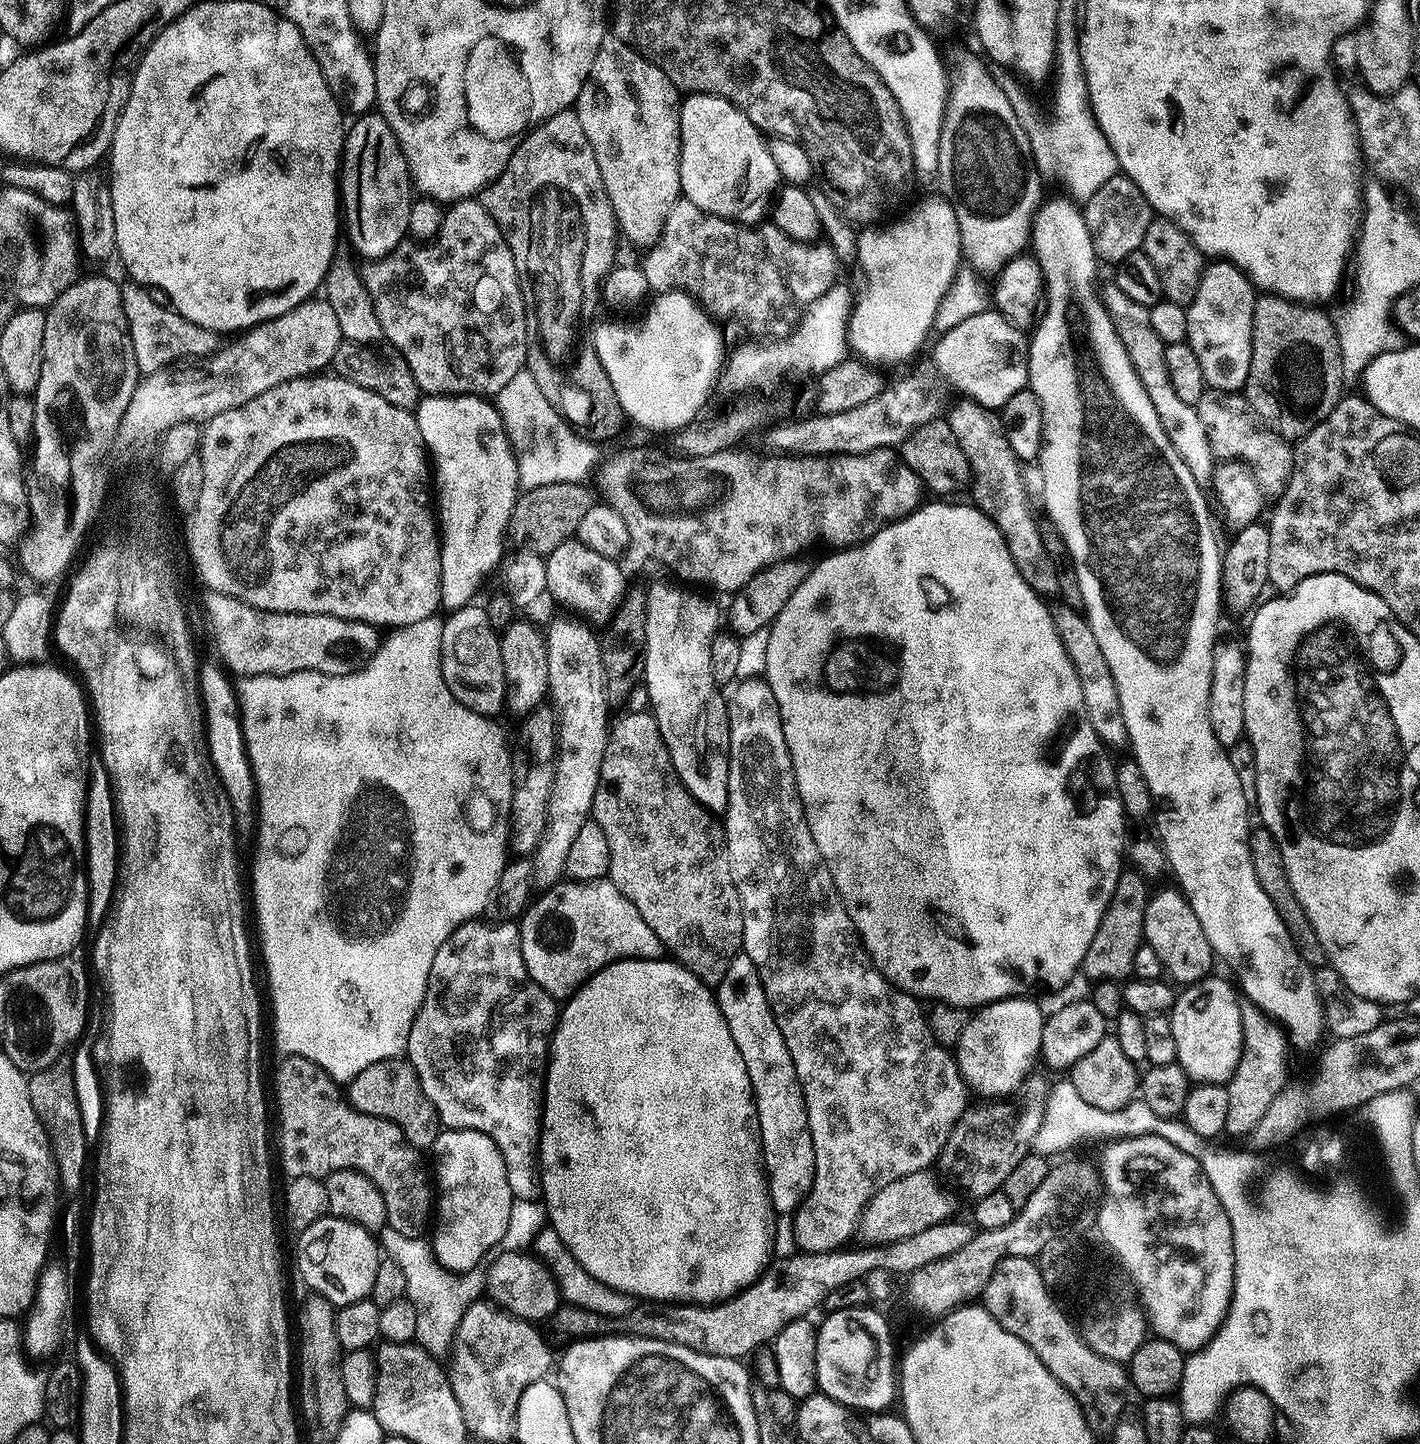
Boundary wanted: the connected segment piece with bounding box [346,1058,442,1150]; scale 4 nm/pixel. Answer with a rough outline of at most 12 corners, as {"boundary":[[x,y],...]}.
{"boundary":[[374,1062],[347,1085],[359,1112],[397,1124],[415,1148],[442,1130],[414,1066]]}

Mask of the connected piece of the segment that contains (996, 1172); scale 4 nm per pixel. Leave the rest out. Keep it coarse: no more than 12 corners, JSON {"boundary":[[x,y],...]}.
{"boundary":[[1044,1100],[969,1106],[941,1168],[972,1198],[1034,1148]]}

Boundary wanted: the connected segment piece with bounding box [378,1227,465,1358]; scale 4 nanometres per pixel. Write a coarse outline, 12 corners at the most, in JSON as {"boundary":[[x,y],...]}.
{"boundary":[[387,1227],[378,1240],[402,1266],[418,1310],[415,1343],[447,1357],[462,1322],[461,1277],[427,1239]]}

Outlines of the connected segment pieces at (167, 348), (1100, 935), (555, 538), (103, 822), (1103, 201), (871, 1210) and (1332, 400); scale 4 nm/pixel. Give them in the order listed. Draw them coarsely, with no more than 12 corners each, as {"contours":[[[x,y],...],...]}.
{"contours":[[[121,285],[139,373],[207,358],[217,333],[143,285]],[[1121,872],[1086,950],[1090,981],[1124,982],[1144,943],[1149,881]],[[583,483],[521,491],[507,539],[543,558],[593,508]],[[108,769],[85,795],[88,928],[99,930],[120,868]],[[1123,174],[1083,201],[1101,261],[1141,251],[1154,219]],[[931,1171],[868,1199],[858,1236],[886,1245],[947,1221],[952,1200]],[[1271,294],[1254,302],[1242,395],[1289,442],[1346,388],[1336,326]]]}

